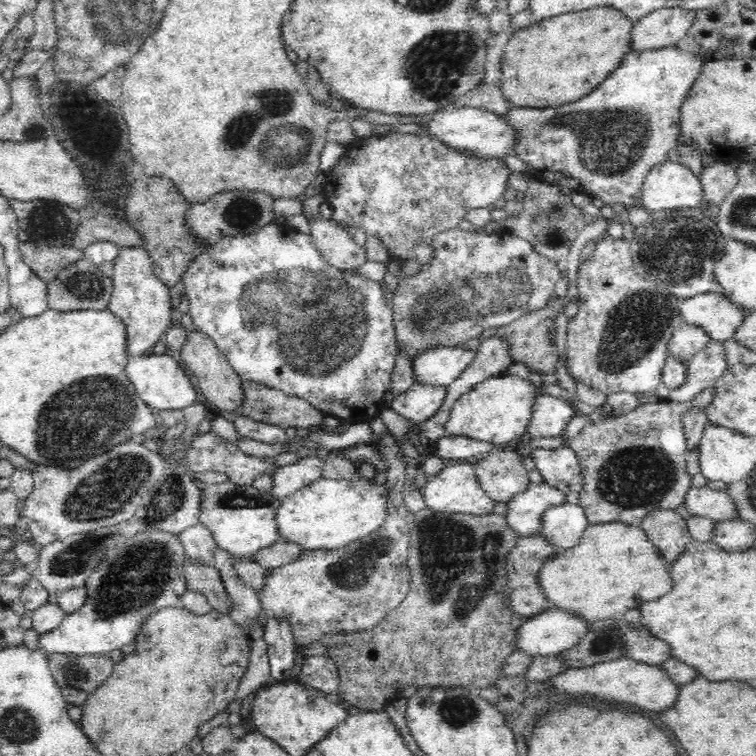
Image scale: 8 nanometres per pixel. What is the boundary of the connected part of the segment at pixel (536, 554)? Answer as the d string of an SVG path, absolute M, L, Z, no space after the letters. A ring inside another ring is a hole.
M542 534L525 536L510 554L509 569L514 588L512 605L521 615L535 617L549 609L556 608L548 594L546 594L545 586L542 585L541 575L545 566L558 557L558 550L560 548L550 542L548 535Z

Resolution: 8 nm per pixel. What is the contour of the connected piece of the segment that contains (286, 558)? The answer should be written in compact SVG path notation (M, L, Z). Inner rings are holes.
M286 539L261 550L253 560L267 568L276 569L298 562L304 557L304 552L307 552L304 544Z

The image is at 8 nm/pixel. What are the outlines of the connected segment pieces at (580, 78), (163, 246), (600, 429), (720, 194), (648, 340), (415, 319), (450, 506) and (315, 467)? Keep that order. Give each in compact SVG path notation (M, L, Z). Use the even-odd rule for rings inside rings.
M611 6L560 14L513 31L504 60L504 96L515 105L554 108L586 98L634 49L636 21Z
M168 177L144 178L140 182L134 182L133 186L129 189L129 196L125 202L126 204L126 219L132 225L142 231L144 235L144 247L150 251L154 261L155 274L163 280L169 288L178 286L183 282L185 275L188 273L190 266L202 254L208 254L213 250L213 243L208 239L202 237L196 231L192 230L188 222L188 214L193 202L186 198L186 195L178 189L178 185Z
M713 388L704 389L694 400L687 404L658 401L640 405L623 415L614 418L603 418L599 422L584 427L572 438L569 446L577 450L582 457L586 473L586 488L580 492L580 505L586 509L590 524L605 522L643 522L643 518L657 508L677 508L686 503L686 496L692 489L692 475L687 469L685 460L689 451L689 442L682 425L682 414L688 405L704 405L711 401Z
M729 162L710 163L700 174L702 185L705 186L705 207L708 204L720 204L737 185L737 174Z
M603 238L590 261L580 264L580 296L585 299L579 312L568 322L568 372L578 380L608 396L611 392L653 394L663 382L662 370L671 356L674 330L686 321L681 312L681 298L660 288L656 282L639 276L633 265L633 250L626 239Z
M504 226L491 234L459 227L441 230L430 241L430 248L431 257L421 263L418 274L402 278L393 290L393 325L398 351L413 367L419 357L431 351L463 345L488 328L511 324L526 314L546 308L561 278L562 263L536 251L530 241Z
M474 461L447 463L434 479L422 485L421 492L424 495L426 506L443 513L454 511L485 515L494 512L498 506L498 499L490 497L484 489L481 478L477 475L477 466Z
M321 454L299 457L293 464L277 467L274 472L274 482L271 494L280 498L292 494L305 486L310 486L315 480L323 477L324 461Z

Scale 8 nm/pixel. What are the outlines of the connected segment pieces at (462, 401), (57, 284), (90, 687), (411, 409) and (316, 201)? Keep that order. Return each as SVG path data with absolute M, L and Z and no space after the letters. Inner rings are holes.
M506 374L488 378L458 399L452 410L451 418L446 422L445 434L466 435L492 441L499 447L503 447L507 442L520 440L522 436L530 432L538 398L542 396L542 390L524 374L517 376Z
M87 259L68 266L49 286L49 309L109 311L113 280Z
M45 651L51 675L61 688L91 694L112 676L115 663L109 654L74 654Z
M418 381L410 390L393 397L389 405L409 421L422 424L438 414L448 394L449 386Z
M316 192L304 201L304 214L312 219L310 235L328 261L344 269L357 270L368 260L366 247L358 244L340 224L317 216L322 200L321 193Z

